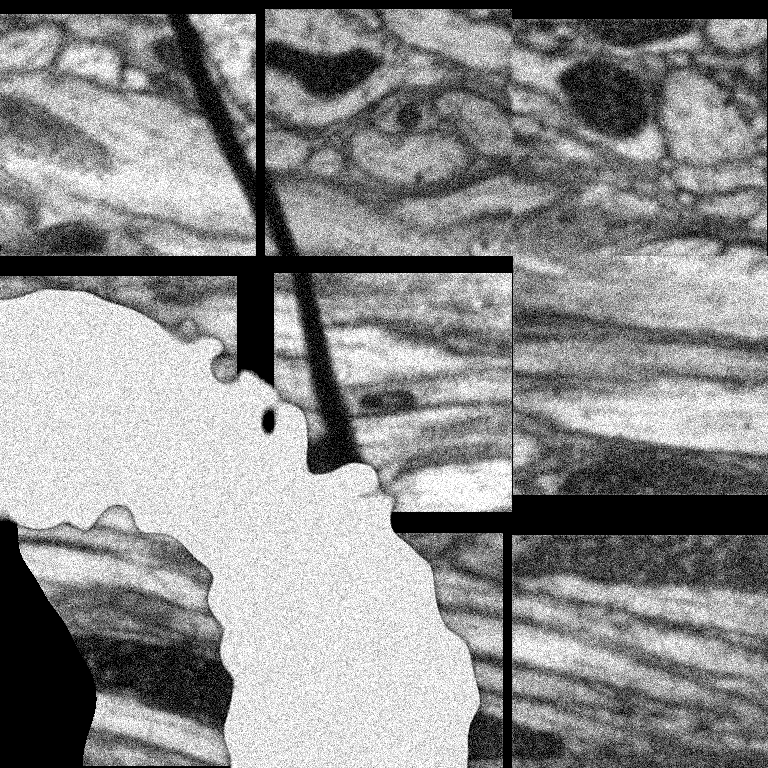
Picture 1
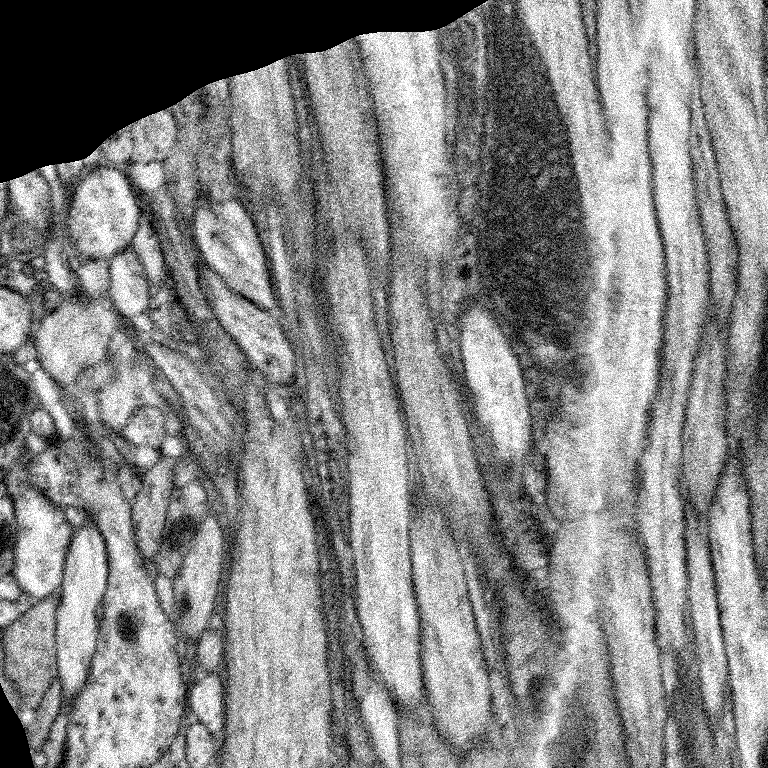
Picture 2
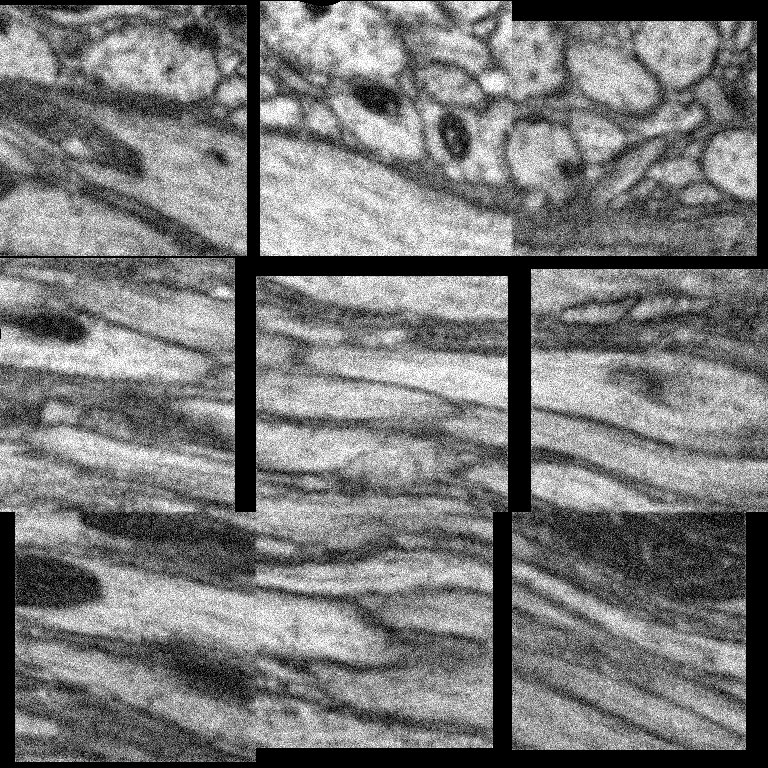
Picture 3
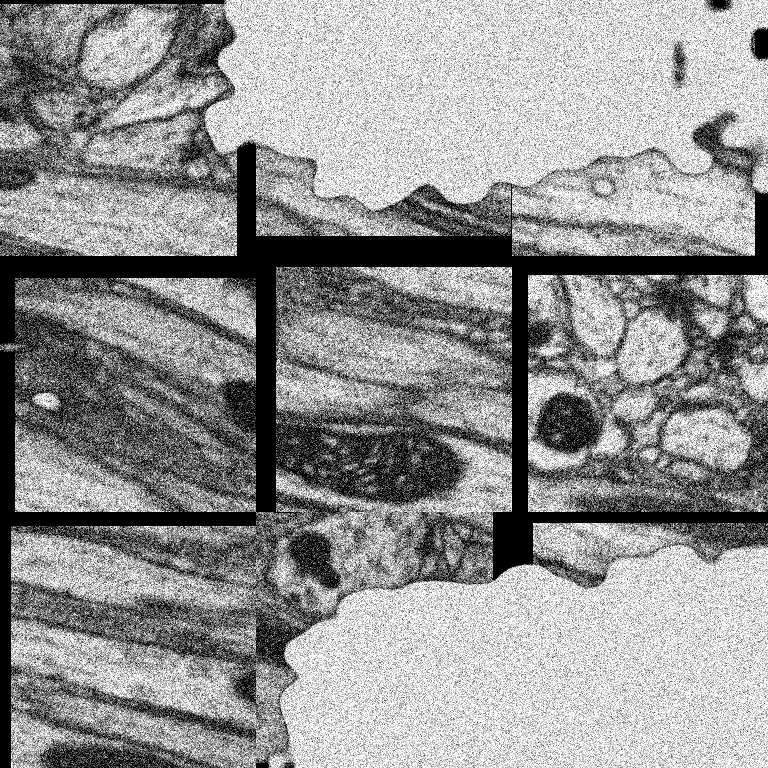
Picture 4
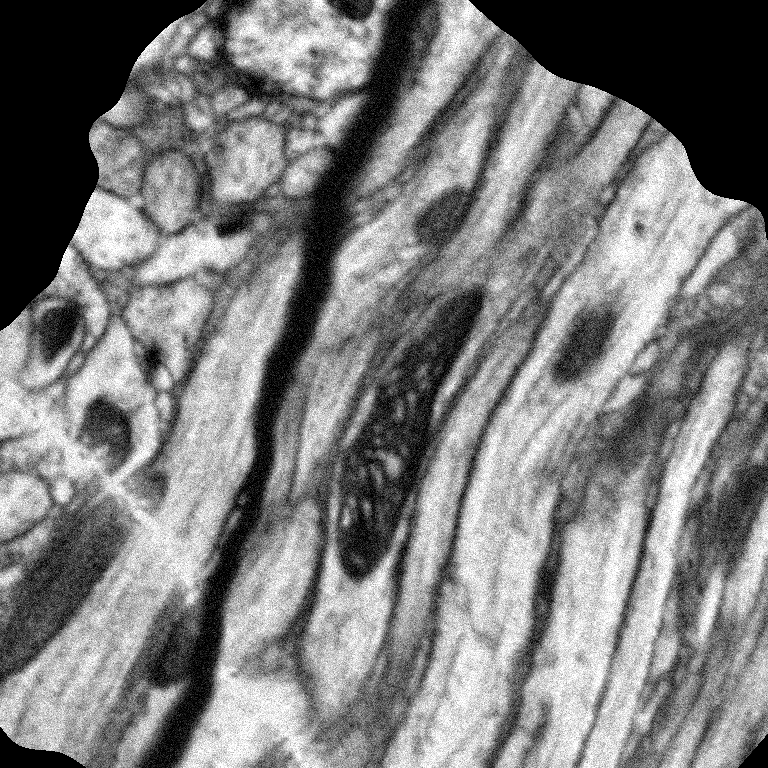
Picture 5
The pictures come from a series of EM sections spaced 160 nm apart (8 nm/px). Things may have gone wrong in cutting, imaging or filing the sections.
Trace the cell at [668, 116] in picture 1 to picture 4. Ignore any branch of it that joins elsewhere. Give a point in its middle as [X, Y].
[597, 319]

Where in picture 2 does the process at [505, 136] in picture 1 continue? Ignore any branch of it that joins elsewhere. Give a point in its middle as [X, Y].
[149, 514]

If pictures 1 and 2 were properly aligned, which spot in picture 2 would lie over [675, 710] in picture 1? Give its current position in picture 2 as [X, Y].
[694, 175]

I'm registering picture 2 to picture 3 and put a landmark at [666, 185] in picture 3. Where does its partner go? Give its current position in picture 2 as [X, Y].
[147, 296]

